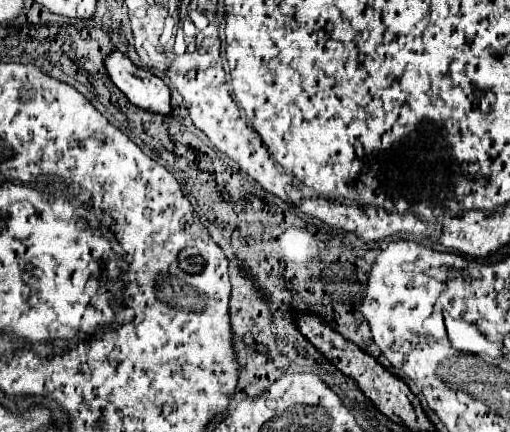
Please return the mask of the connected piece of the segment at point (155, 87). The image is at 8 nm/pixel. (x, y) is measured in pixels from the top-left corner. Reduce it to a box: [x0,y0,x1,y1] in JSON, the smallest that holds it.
[106,53,172,117]

